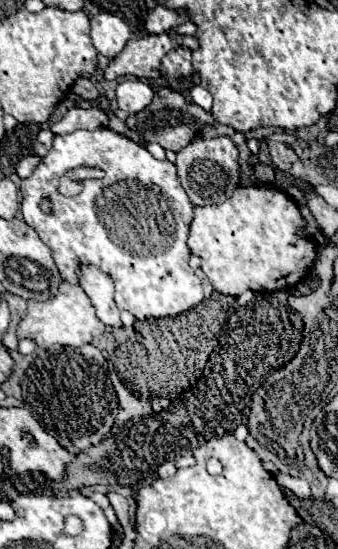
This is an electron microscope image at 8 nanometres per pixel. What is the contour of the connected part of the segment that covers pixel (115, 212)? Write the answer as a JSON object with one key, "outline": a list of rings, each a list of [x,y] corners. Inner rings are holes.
{"outline":[[[97,128],[93,132],[89,130],[75,130],[73,134],[65,134],[65,136],[55,136],[53,138],[53,148],[47,152],[47,156],[43,158],[43,162],[37,166],[37,170],[33,172],[31,178],[25,178],[21,180],[21,194],[23,194],[23,204],[21,204],[21,212],[23,212],[23,218],[25,222],[39,234],[39,238],[53,250],[53,258],[57,262],[57,268],[61,272],[61,278],[67,280],[69,284],[77,284],[79,282],[79,274],[77,274],[77,268],[79,264],[91,264],[91,266],[97,266],[101,272],[105,272],[113,284],[115,284],[115,302],[121,310],[129,310],[135,318],[143,320],[143,318],[167,318],[167,316],[177,316],[179,312],[185,312],[189,310],[191,306],[199,304],[203,300],[203,282],[199,276],[195,276],[195,270],[189,266],[189,248],[187,248],[187,236],[189,236],[189,226],[191,226],[191,220],[193,220],[193,204],[189,200],[189,196],[185,194],[185,190],[181,188],[177,176],[175,176],[175,164],[171,164],[169,160],[155,160],[151,156],[149,150],[145,150],[143,146],[115,134],[113,130],[109,128]],[[77,166],[99,166],[103,168],[105,172],[105,178],[99,178],[99,180],[83,180],[81,182],[81,192],[77,196],[71,196],[71,198],[65,198],[61,192],[59,192],[59,178],[67,172],[67,170],[73,170]],[[41,198],[49,198],[51,202],[51,212],[45,214],[41,208],[39,208],[39,202]]]}

